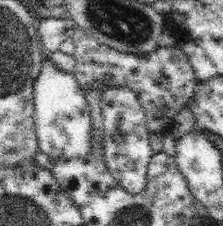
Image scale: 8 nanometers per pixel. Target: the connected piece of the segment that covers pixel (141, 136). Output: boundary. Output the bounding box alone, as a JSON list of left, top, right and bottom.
[100,86,153,195]

